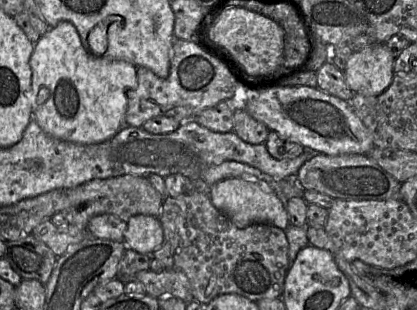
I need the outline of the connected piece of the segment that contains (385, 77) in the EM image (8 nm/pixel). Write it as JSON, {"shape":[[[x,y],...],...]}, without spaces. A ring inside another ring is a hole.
{"shape":[[[384,43],[353,52],[344,71],[349,88],[367,96],[383,93],[395,75],[395,58],[396,55]]]}

